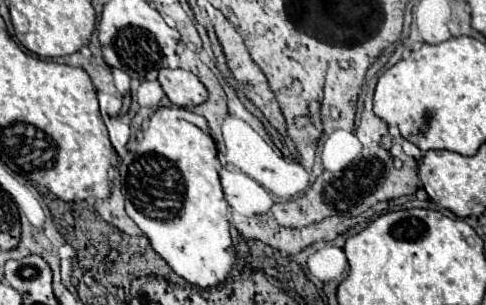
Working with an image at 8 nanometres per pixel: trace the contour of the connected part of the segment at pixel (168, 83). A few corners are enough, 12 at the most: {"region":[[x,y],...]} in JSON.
{"region":[[162,68],[158,82],[176,106],[208,100],[204,84],[188,70]]}

